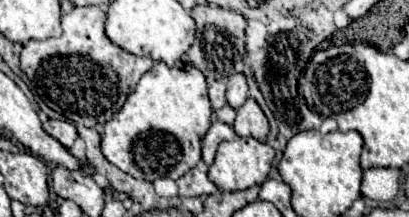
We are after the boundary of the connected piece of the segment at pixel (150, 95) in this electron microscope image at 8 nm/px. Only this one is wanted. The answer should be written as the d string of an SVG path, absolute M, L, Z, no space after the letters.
M155 62L153 70L141 76L121 112L105 124L101 150L111 164L133 178L153 182L169 176L177 180L201 160L203 136L211 120L213 108L207 96L205 76L191 64L169 68L165 62Z

